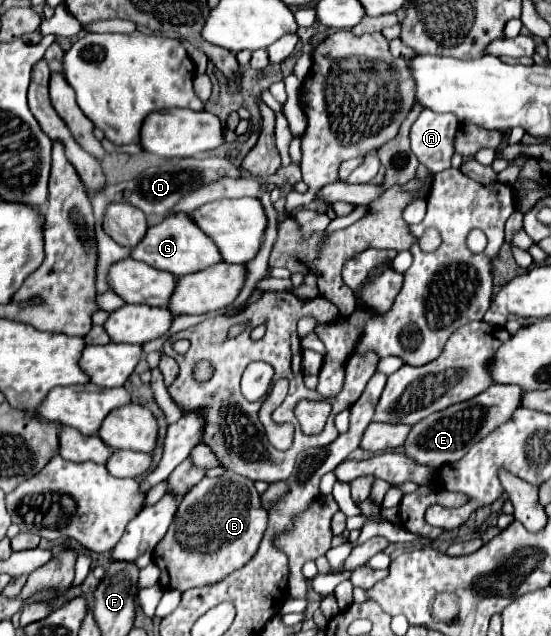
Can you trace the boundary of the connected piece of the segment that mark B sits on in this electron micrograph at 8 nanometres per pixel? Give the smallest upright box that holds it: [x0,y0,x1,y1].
[153,471,267,591]

